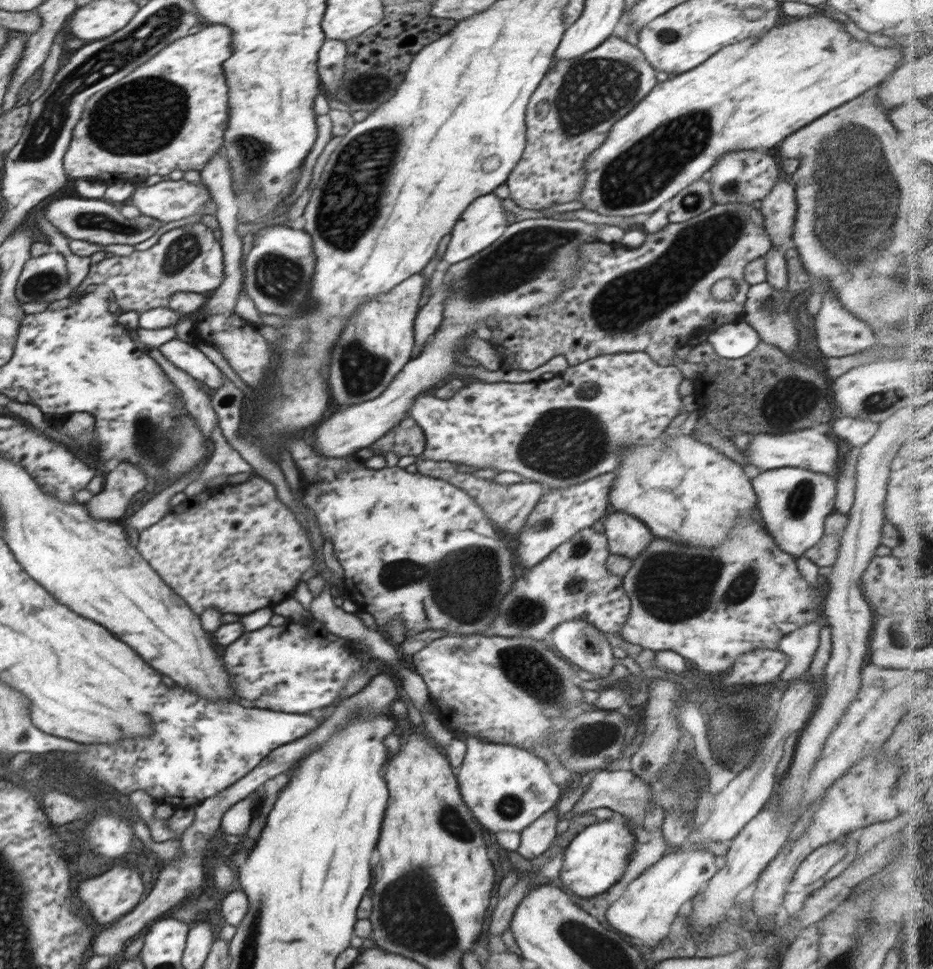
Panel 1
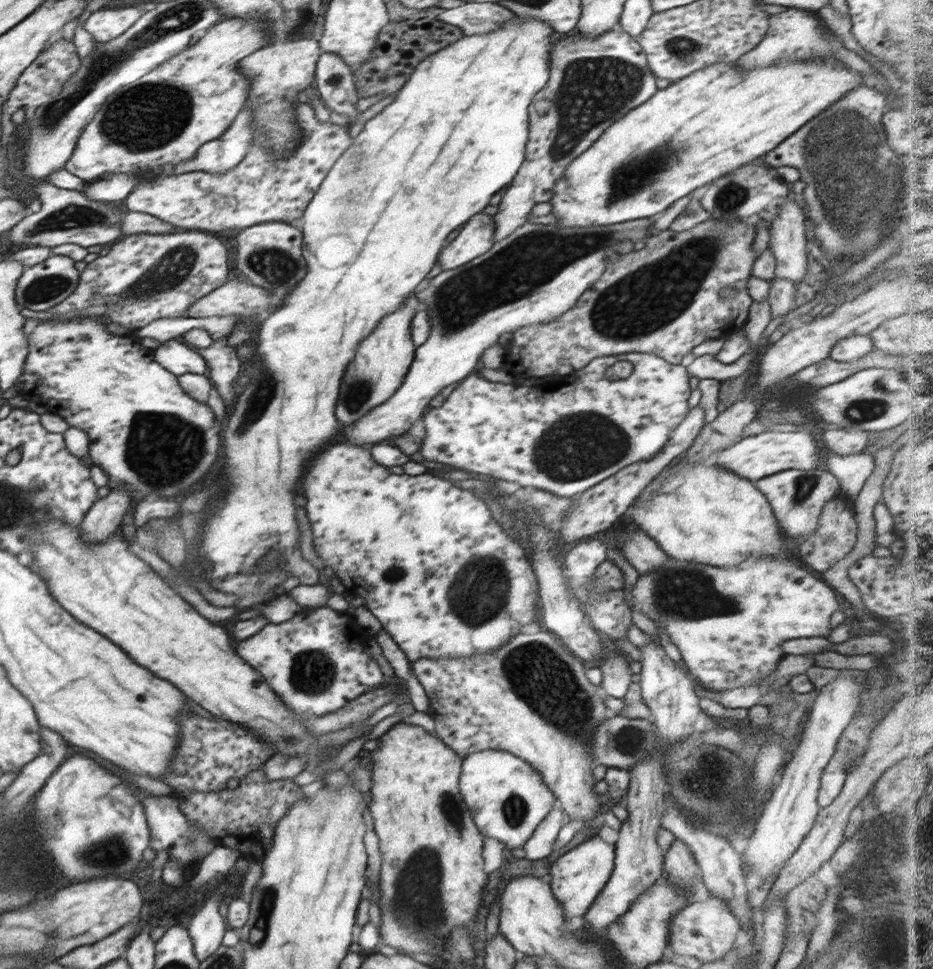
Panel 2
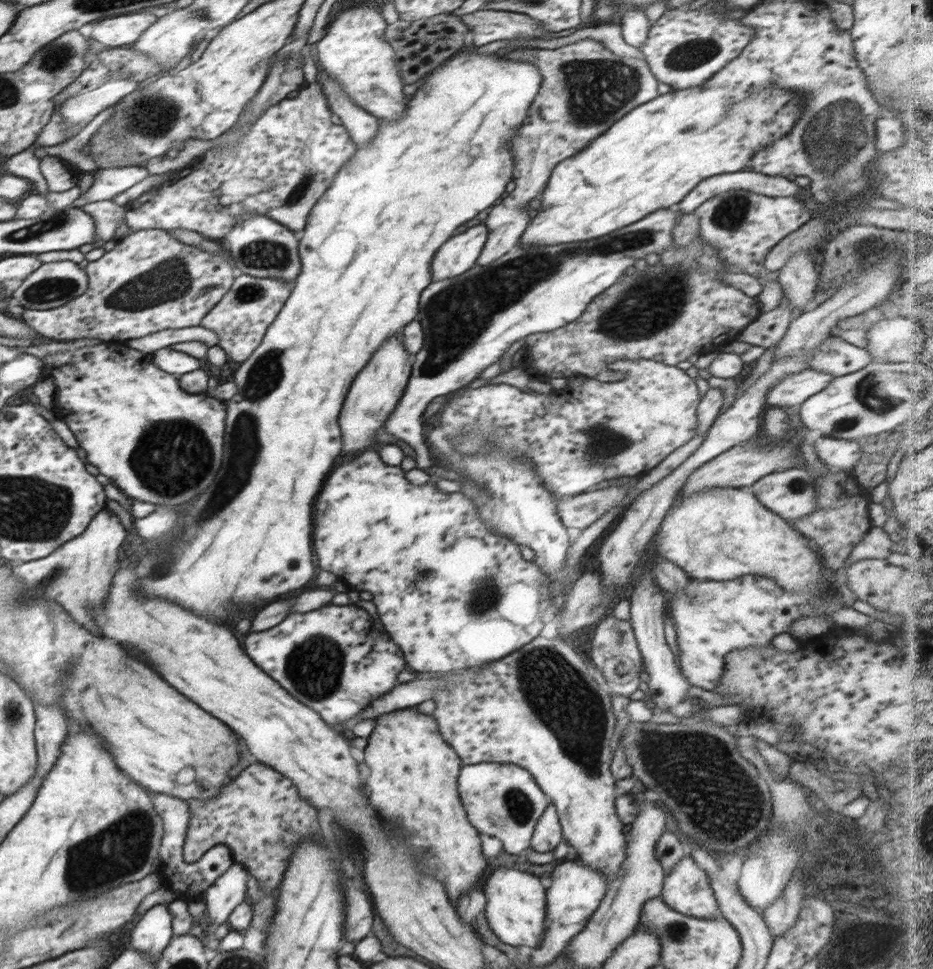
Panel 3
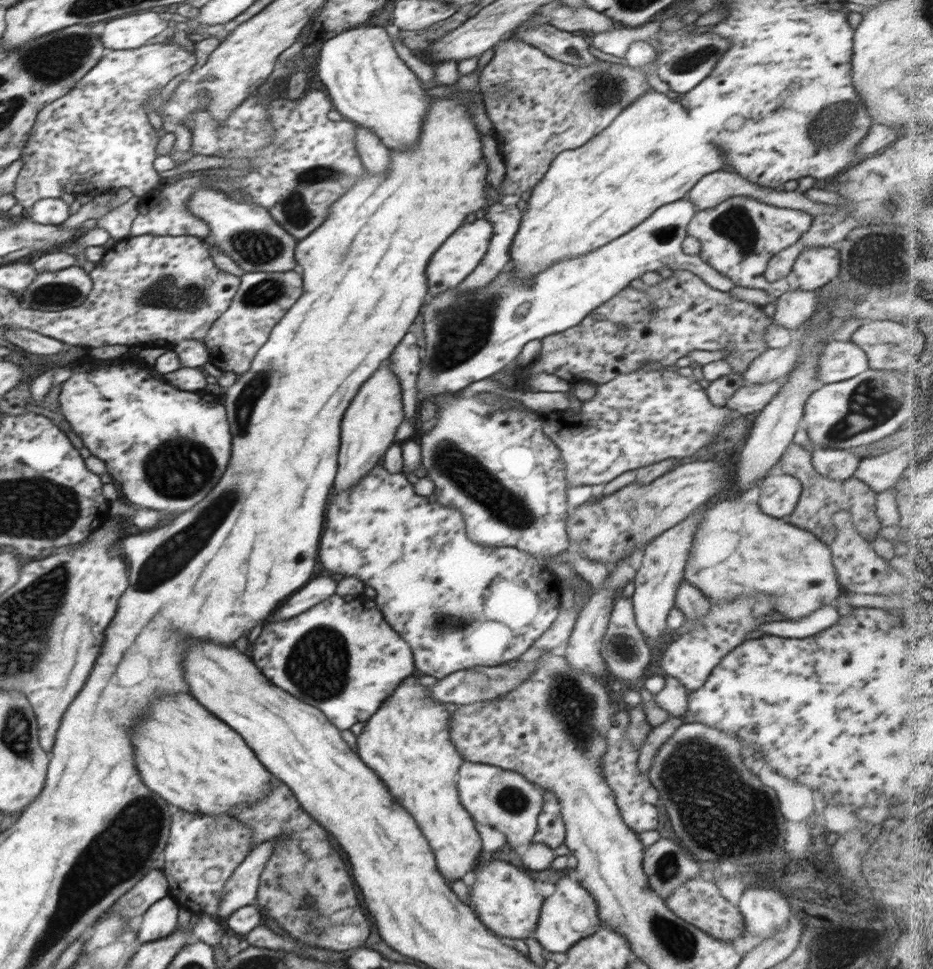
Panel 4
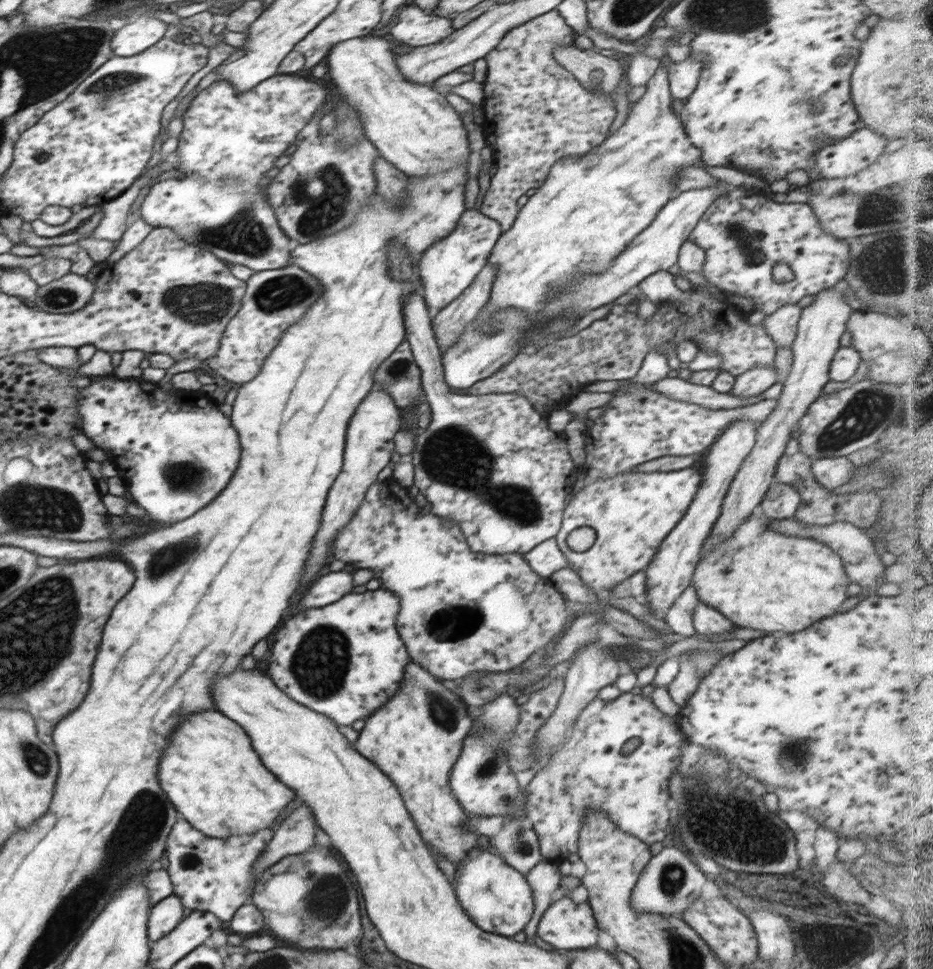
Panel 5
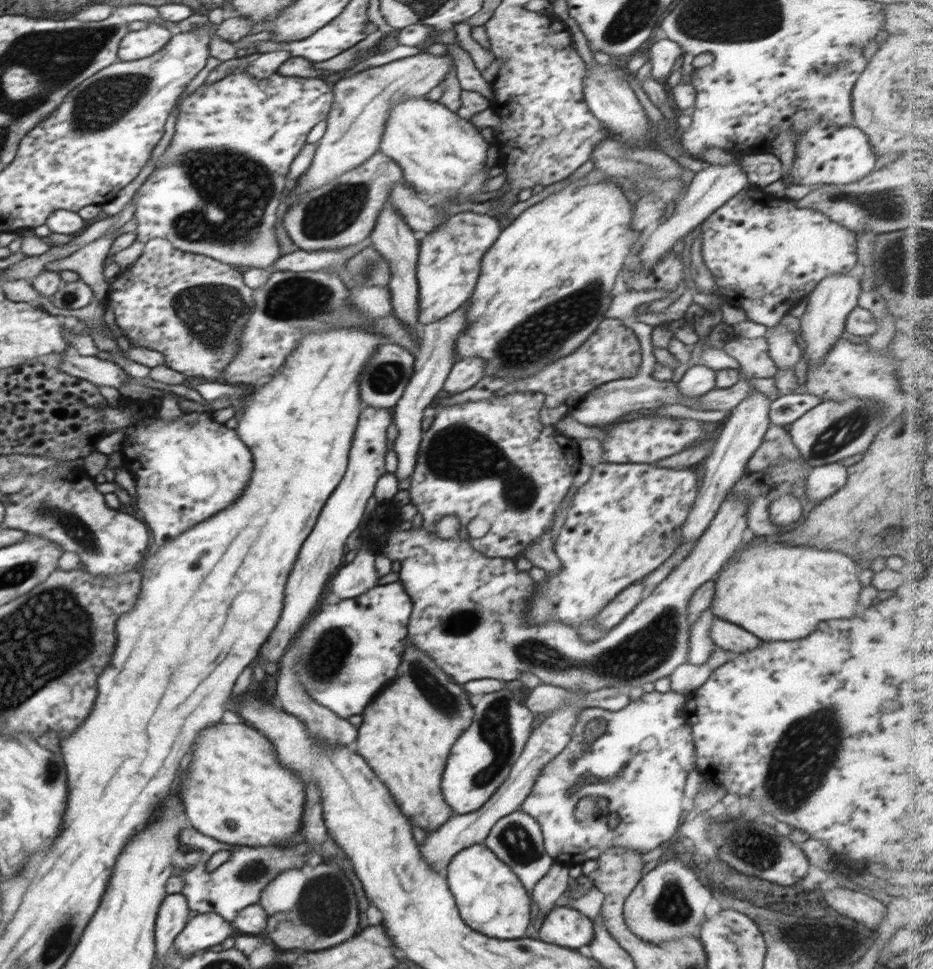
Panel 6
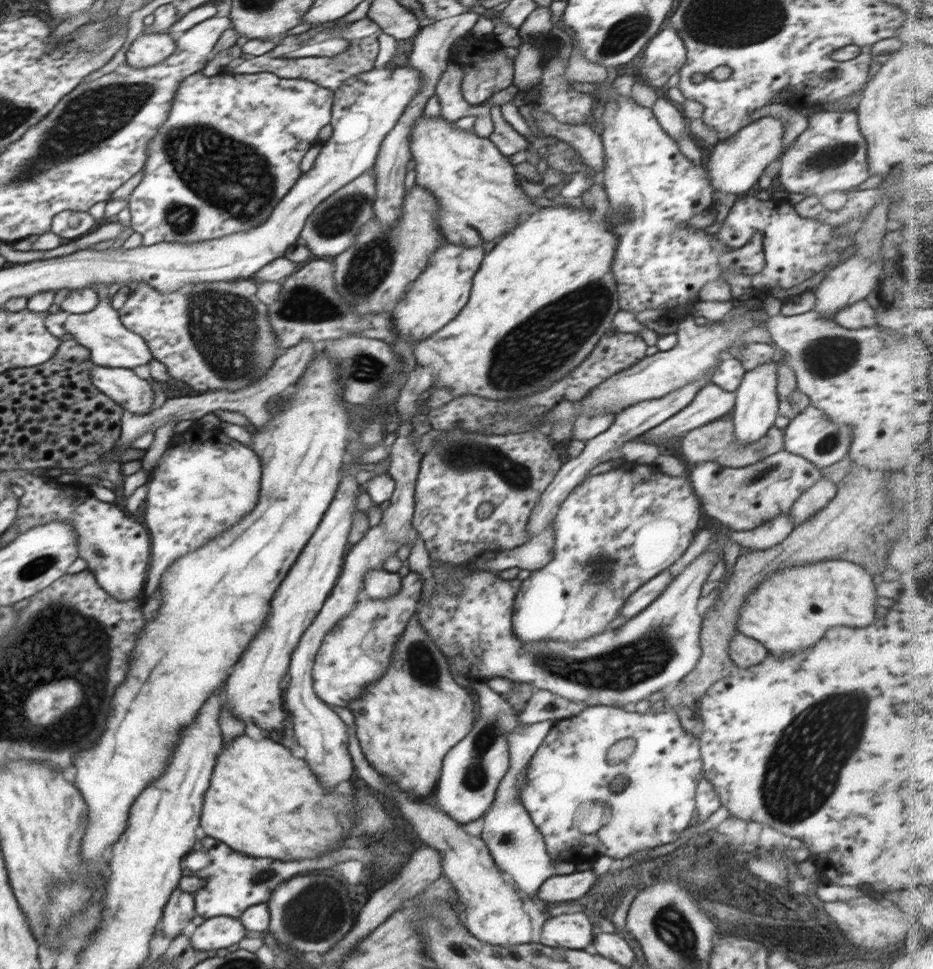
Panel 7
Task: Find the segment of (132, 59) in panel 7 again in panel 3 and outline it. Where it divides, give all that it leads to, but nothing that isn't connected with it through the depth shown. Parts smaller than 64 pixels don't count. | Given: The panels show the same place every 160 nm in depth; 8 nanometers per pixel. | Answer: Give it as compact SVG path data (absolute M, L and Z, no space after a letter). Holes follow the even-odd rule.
M150 12L124 14L105 18L93 23L90 38L110 46L130 46L140 34L147 31L159 18Z

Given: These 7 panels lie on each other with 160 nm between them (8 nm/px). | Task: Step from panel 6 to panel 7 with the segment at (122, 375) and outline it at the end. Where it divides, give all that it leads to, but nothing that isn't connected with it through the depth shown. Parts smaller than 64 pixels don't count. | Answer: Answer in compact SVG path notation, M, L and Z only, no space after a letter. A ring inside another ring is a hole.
M95 365L90 374L93 385L128 412L145 415L152 408L154 387L132 369Z

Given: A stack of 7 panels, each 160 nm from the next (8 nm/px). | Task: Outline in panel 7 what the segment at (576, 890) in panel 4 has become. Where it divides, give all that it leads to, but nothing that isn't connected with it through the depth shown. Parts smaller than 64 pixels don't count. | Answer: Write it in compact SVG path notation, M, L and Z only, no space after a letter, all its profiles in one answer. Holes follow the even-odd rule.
M584 912L560 914L546 920L540 936L540 944L567 949L582 950L593 944L592 924Z

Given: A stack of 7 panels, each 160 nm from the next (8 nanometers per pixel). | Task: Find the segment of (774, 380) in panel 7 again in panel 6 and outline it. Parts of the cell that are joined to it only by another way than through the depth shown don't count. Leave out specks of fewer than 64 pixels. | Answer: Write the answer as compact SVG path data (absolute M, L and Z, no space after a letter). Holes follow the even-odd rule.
M752 391L738 406L735 406L728 415L728 420L722 426L714 448L707 456L704 464L704 478L700 480L699 491L695 503L690 509L690 515L686 519L681 530L683 543L688 541L696 542L702 533L708 528L710 521L720 509L721 504L726 500L735 482L745 473L747 462L753 456L756 449L762 444L766 431L771 426L769 419L770 405L772 401L760 391Z

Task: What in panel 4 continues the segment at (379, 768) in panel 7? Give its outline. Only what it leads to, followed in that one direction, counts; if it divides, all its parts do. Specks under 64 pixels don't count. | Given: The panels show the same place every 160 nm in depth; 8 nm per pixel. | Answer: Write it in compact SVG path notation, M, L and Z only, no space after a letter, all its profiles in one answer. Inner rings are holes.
M410 675L366 722L362 734L357 737L356 750L362 762L380 776L384 786L388 786L396 802L415 818L433 851L438 870L446 881L461 879L466 872L470 872L479 863L479 856L483 852L481 838L475 827L476 822L462 806L457 791L456 774L463 756L458 754L458 750L450 742L450 716L452 712L448 712L442 702L433 699L428 688Z

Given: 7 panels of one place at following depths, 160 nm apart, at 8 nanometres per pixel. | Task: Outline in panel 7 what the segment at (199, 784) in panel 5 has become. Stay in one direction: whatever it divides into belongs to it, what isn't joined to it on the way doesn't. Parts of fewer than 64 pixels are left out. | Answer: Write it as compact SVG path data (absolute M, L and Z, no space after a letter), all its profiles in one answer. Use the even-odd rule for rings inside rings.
M245 734L238 735L232 743L223 746L217 756L210 786L204 795L199 826L207 836L236 852L276 860L312 860L338 848L340 840L350 834L355 814L355 802L351 798L351 794L324 790L308 763L294 757L290 749L280 745L274 737L257 742Z

